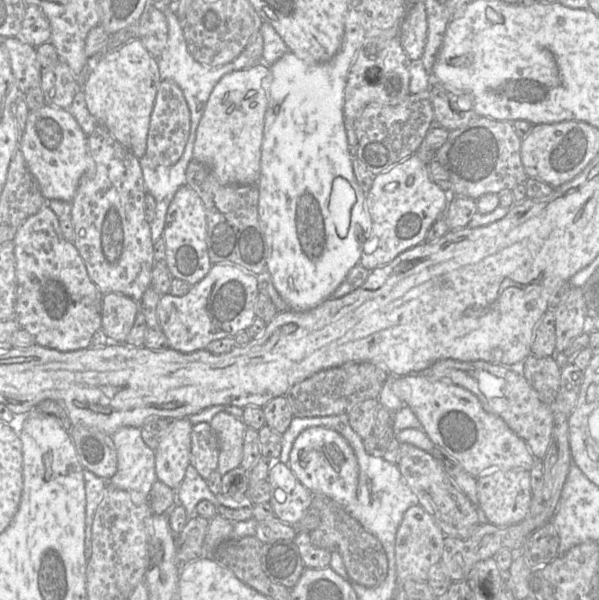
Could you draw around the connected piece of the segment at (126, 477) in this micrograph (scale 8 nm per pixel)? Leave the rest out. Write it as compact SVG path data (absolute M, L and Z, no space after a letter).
M122 427L112 437L118 465L107 484L128 491L135 504L149 501L150 491L157 480L155 451L144 442L141 428Z

